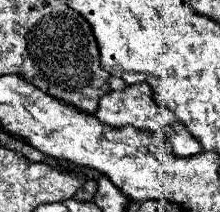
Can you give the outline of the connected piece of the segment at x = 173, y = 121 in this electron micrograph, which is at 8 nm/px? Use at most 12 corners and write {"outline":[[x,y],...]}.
{"outline":[[147,82],[105,94],[95,116],[115,128],[161,132],[175,154],[201,144],[153,98]]}

